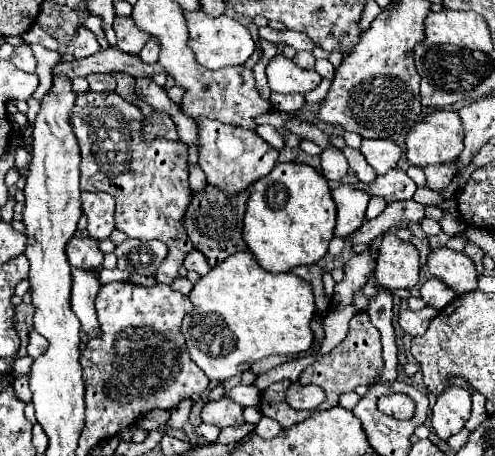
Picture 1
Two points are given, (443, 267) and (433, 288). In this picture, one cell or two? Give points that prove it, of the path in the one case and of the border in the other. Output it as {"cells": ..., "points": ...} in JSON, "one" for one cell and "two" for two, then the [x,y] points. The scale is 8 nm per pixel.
{"cells":"two","points":[[432,277],[437,277],[438,279],[444,281],[444,283],[446,283],[446,285],[448,285],[450,289],[453,289],[456,292],[457,296]]}

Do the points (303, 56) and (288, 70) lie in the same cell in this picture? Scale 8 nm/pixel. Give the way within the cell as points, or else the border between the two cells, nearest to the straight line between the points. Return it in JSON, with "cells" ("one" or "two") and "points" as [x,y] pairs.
{"cells":"two","points":[[293,59],[296,65],[299,65],[304,69],[314,70]]}

